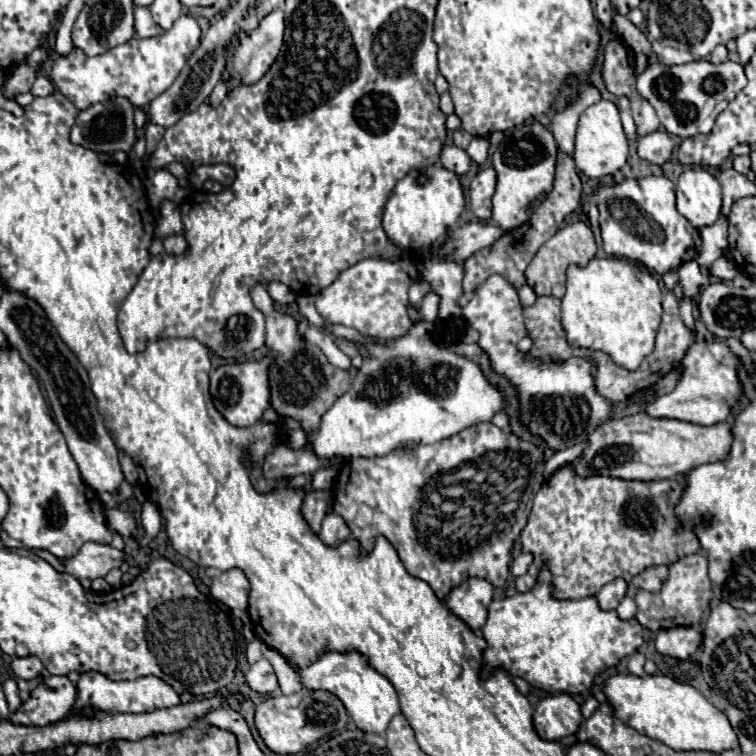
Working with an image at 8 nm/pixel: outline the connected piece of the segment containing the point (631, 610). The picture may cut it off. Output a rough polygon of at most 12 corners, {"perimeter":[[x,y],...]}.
{"perimeter":[[623,598],[616,611],[621,619],[637,613],[633,599]]}

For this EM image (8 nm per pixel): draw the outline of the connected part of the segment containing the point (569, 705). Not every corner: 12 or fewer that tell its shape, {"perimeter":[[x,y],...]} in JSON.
{"perimeter":[[568,693],[544,697],[534,713],[548,741],[576,733],[580,705]]}

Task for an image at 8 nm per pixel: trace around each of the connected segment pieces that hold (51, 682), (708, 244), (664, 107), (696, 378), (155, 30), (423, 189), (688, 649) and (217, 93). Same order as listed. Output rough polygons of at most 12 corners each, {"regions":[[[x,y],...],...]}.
{"regions":[[[46,675],[10,715],[16,725],[48,725],[74,711],[76,687]],[[728,219],[700,229],[702,249],[696,261],[710,269],[728,247]],[[736,61],[650,65],[636,79],[668,133],[710,133],[744,87]],[[694,341],[676,389],[652,417],[726,421],[742,395],[742,361],[724,341]],[[136,7],[136,35],[156,37],[164,29],[154,23],[148,7]],[[440,165],[410,171],[384,207],[394,245],[420,253],[458,223],[464,193]],[[694,627],[662,629],[656,649],[688,659],[702,643]],[[220,81],[210,93],[210,105],[218,107],[228,93],[228,83]]]}

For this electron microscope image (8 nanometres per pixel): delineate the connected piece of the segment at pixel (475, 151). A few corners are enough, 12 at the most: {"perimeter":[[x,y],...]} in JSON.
{"perimeter":[[474,137],[466,149],[474,163],[484,165],[488,159],[486,137]]}

